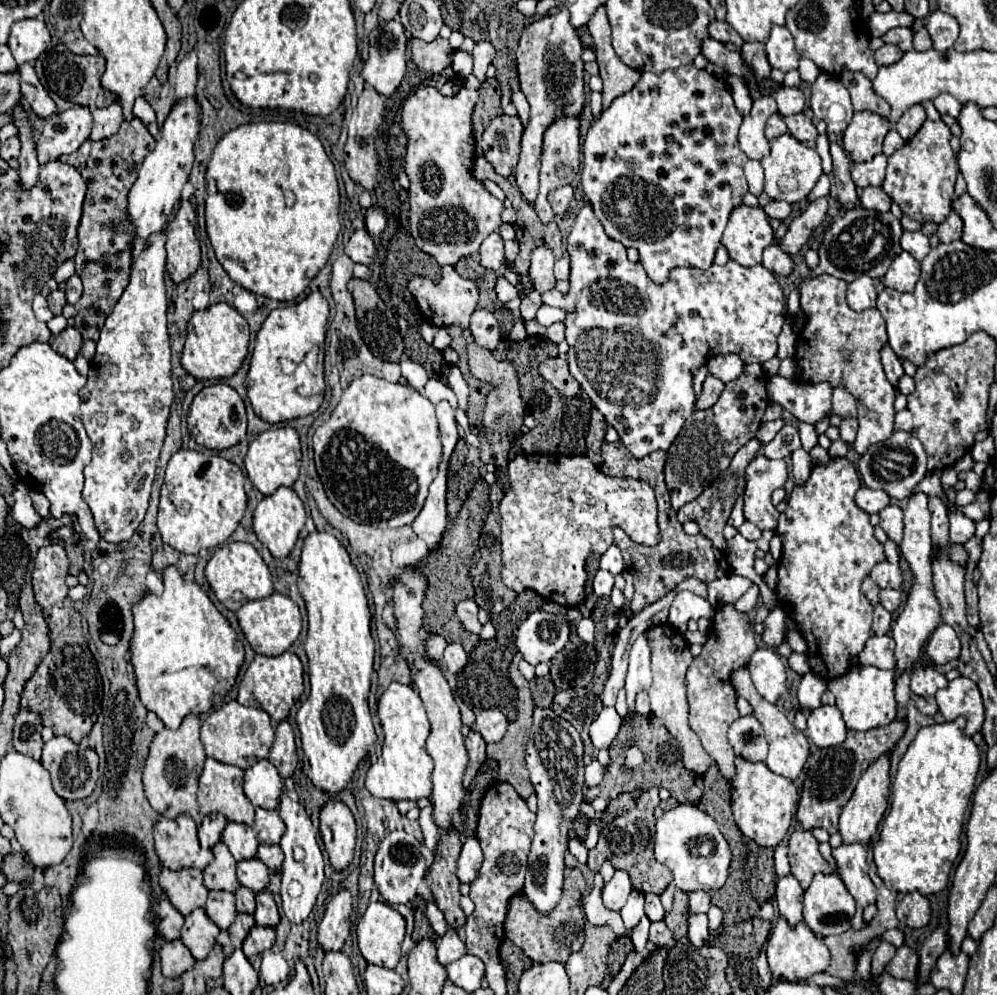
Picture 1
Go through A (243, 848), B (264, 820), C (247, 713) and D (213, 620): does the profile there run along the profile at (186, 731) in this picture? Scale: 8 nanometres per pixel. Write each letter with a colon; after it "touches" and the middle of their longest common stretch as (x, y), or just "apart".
A: apart
B: apart
C: touches (200, 738)
D: touches (182, 720)

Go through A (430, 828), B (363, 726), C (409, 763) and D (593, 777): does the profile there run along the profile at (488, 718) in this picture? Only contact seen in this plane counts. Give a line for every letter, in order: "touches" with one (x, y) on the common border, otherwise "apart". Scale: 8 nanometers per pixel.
A: apart
B: apart
C: apart
D: apart

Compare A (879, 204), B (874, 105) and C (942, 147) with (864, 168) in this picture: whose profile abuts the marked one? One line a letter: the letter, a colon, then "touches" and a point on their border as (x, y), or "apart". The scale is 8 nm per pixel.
A: touches (870, 185)
B: apart
C: touches (885, 170)

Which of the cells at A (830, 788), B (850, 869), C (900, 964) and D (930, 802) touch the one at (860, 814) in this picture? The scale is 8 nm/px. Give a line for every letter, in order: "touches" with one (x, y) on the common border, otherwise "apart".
A: touches (855, 787)
B: touches (854, 841)
C: apart
D: touches (890, 794)

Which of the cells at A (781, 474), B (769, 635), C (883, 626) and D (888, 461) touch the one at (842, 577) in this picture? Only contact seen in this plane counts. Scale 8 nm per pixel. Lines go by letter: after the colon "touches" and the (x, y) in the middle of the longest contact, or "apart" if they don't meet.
A: touches (777, 521)
B: touches (782, 610)
C: touches (872, 621)
D: touches (858, 473)

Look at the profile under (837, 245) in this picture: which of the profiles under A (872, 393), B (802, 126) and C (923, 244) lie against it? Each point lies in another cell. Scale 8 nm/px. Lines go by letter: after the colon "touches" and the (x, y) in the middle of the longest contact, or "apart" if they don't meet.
A: touches (828, 274)
B: apart
C: touches (900, 242)

